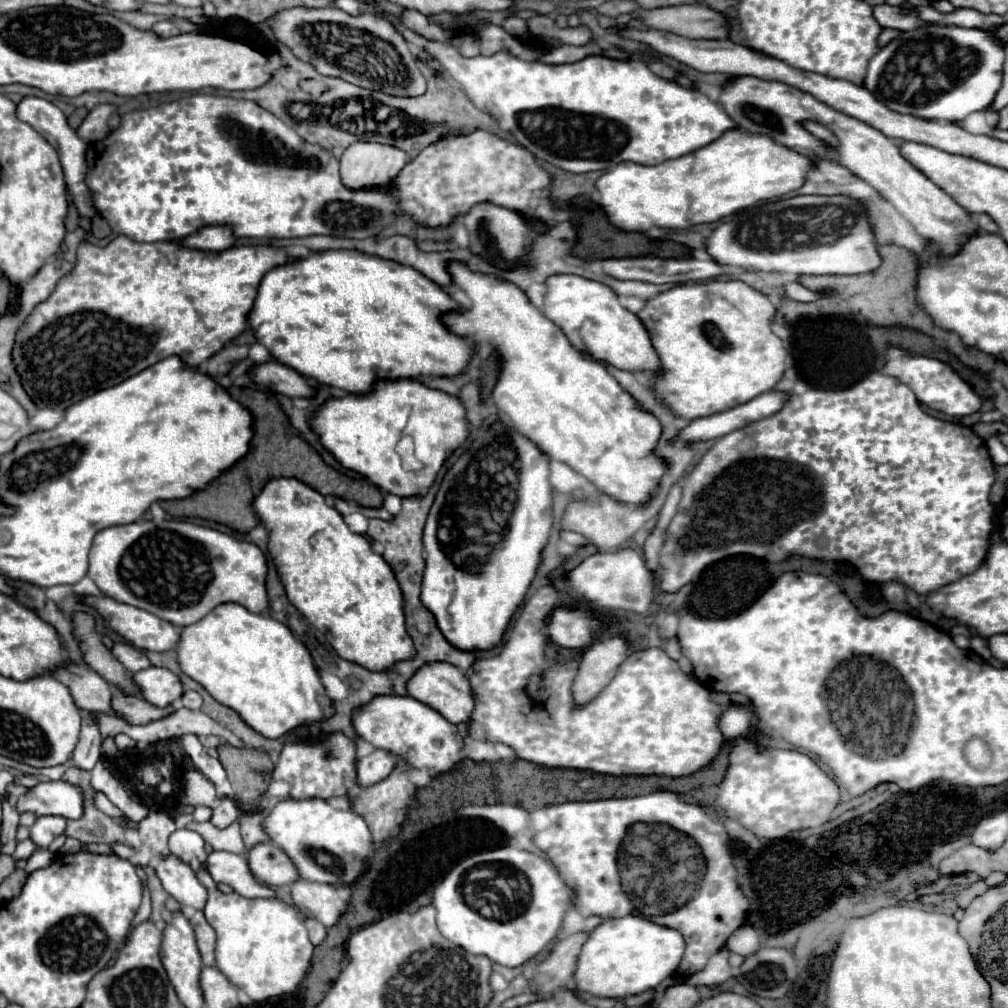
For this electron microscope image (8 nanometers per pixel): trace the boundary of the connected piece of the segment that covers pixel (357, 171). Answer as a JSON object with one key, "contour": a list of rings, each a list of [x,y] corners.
{"contour":[[[357,142],[341,156],[341,182],[349,190],[383,188],[389,190],[409,156],[393,146]]]}

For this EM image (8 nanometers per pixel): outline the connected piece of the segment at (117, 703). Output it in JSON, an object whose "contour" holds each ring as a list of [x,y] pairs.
{"contour":[[[115,690],[113,698],[111,698],[111,708],[127,724],[143,726],[147,722],[155,722],[159,718],[165,718],[167,714],[171,714],[171,710],[177,708],[177,704],[169,704],[165,708],[157,708],[157,706],[145,702],[143,698],[135,696],[135,694],[125,694],[121,690]]]}

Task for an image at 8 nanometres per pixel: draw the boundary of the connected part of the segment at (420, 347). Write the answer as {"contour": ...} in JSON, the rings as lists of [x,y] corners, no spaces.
{"contour":[[[321,250],[269,270],[259,284],[257,302],[247,322],[257,342],[263,344],[277,362],[327,386],[363,394],[381,378],[453,376],[465,370],[473,358],[473,344],[443,326],[441,314],[449,310],[459,310],[457,302],[415,268],[359,250]]]}

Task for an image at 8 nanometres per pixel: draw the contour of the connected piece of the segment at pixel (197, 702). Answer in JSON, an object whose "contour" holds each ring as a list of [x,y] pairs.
{"contour":[[[189,690],[189,692],[185,692],[183,696],[181,696],[181,700],[179,700],[179,704],[181,706],[185,706],[185,708],[191,708],[191,710],[199,710],[201,708],[201,696],[197,694],[197,692],[193,692],[193,690]]]}

